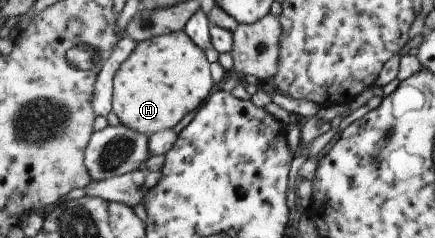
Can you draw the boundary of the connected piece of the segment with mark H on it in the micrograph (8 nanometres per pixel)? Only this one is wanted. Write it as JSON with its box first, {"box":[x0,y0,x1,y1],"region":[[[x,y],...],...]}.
{"box":[112,32,213,136],"region":[[[171,32],[137,42],[112,80],[112,112],[127,129],[149,136],[171,129],[209,97],[213,82],[205,54],[185,35]]]}

